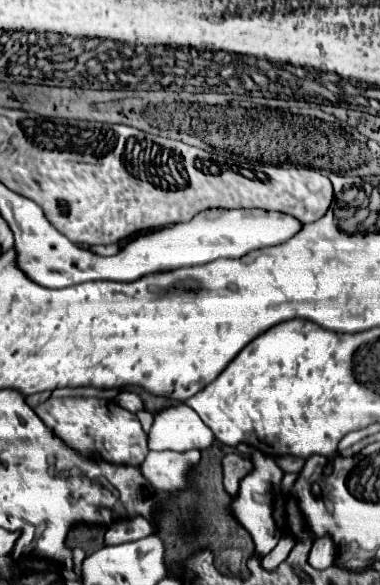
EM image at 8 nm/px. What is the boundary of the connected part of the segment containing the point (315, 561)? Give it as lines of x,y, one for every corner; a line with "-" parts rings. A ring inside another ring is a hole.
321,537
321,539
313,541
307,561
315,569
333,567
335,565
335,543
331,541
331,537

